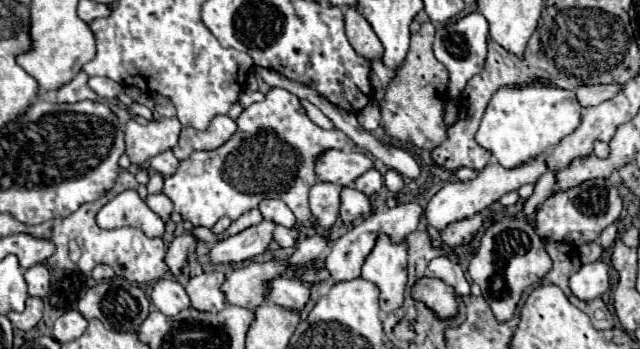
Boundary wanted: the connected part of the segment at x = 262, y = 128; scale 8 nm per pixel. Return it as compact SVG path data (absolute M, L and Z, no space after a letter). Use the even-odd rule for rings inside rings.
M271 87L265 95L265 101L253 103L247 109L243 109L243 113L237 119L237 131L225 145L213 151L194 151L187 160L181 162L181 167L171 177L165 177L163 193L171 199L173 211L177 211L183 217L183 221L191 221L195 227L201 225L211 229L223 215L227 215L233 221L245 211L255 209L261 199L279 197L289 205L289 209L295 213L301 225L313 227L307 203L307 193L317 179L313 171L313 161L325 149L343 149L349 143L349 137L337 127L321 129L305 113L299 113L297 109L299 99L281 87Z

